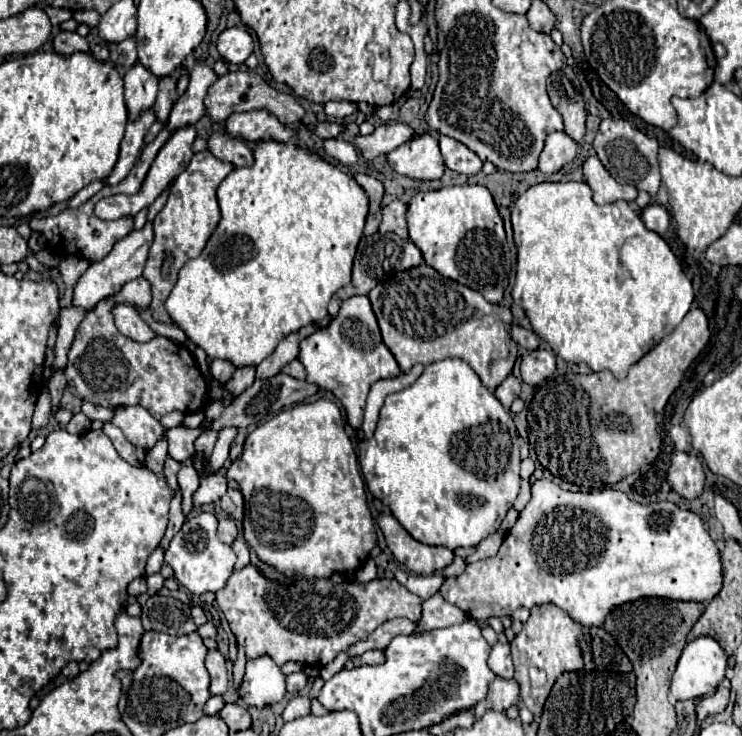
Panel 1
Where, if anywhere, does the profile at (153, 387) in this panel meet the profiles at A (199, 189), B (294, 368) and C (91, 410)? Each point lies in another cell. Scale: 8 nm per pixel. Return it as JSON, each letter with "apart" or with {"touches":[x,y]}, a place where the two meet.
{"A":{"touches":[150,290]},"B":"apart","C":{"touches":[98,404]}}

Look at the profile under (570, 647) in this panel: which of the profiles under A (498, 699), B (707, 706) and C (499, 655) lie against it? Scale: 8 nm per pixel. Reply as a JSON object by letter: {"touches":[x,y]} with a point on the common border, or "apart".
{"A":{"touches":[518,688]},"B":"apart","C":{"touches":[512,660]}}

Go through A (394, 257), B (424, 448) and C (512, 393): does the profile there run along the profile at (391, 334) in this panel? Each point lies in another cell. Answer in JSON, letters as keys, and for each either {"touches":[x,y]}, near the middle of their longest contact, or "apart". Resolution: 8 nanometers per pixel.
{"A":{"touches":[393,275]},"B":{"touches":[468,364]},"C":{"touches":[502,381]}}

